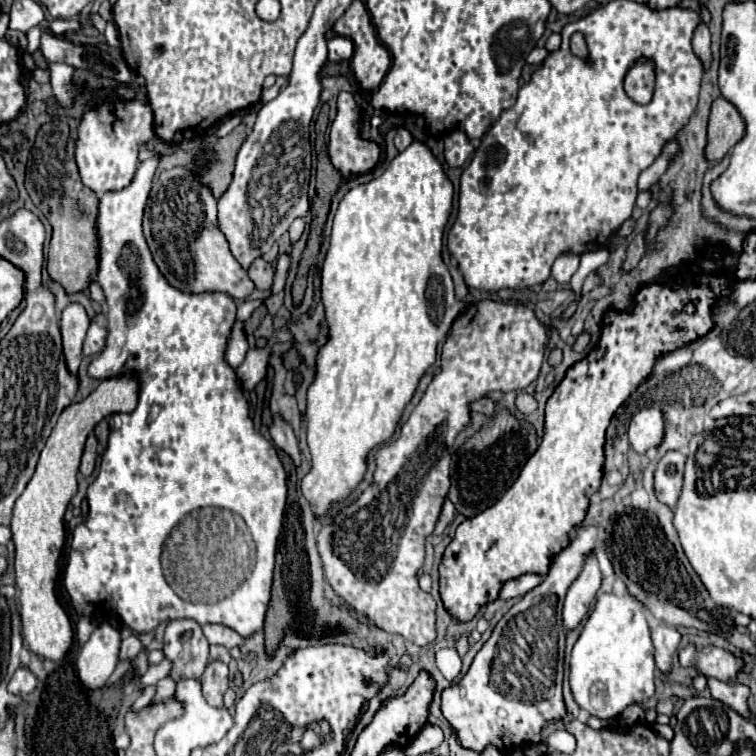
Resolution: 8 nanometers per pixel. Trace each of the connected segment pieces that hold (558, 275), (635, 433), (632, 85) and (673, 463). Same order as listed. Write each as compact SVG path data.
M574 253L560 255L560 257L554 261L552 277L554 277L560 285L562 285L562 283L568 283L568 281L570 281L570 277L576 273L578 263L580 263L580 257L578 257L578 255L574 255Z
M656 407L640 409L628 425L628 439L630 447L636 453L646 453L650 447L656 447L662 443L664 437L664 421L662 411Z
M650 61L636 63L624 79L624 89L632 101L640 105L650 103L654 93L654 65Z
M668 451L654 473L654 489L656 489L656 497L668 505L670 509L674 509L680 489L682 489L682 475L684 475L684 463L686 463L686 455L680 451Z

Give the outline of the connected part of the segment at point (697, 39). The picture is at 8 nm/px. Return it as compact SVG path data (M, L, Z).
M704 21L698 23L694 37L692 37L692 47L694 53L702 59L702 63L710 63L710 33L708 33L708 25Z

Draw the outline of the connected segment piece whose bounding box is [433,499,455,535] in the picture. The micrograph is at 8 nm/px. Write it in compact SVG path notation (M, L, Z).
M446 499L444 501L438 523L433 533L436 535L442 534L446 527L453 521L454 516L455 516L454 504L449 499Z

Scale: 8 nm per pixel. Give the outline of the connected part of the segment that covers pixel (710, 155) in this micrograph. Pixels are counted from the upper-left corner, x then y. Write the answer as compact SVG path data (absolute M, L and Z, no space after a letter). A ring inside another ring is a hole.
M718 97L710 109L708 143L704 149L704 157L710 163L720 161L742 137L744 137L744 121L740 113L732 103Z

